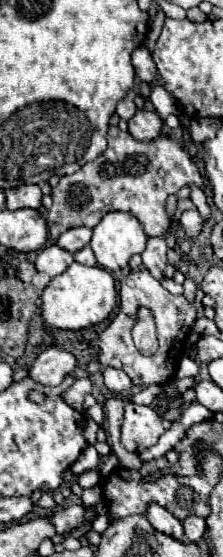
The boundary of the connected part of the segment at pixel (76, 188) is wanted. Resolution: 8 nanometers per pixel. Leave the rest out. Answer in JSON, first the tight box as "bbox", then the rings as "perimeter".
{"bbox":[46,126,204,240],"perimeter":[[[110,126],[106,152],[102,152],[96,160],[82,166],[82,170],[78,170],[76,174],[60,178],[58,186],[52,188],[52,202],[54,204],[46,216],[48,232],[56,240],[62,232],[66,232],[70,228],[80,228],[80,226],[94,228],[104,214],[118,210],[118,212],[128,212],[134,218],[138,218],[138,222],[142,224],[148,238],[166,236],[168,226],[170,226],[170,216],[166,212],[166,198],[170,194],[176,194],[186,184],[196,184],[199,188],[202,186],[204,188],[204,182],[196,164],[190,160],[190,154],[178,142],[174,142],[168,136],[158,136],[150,142],[140,142],[140,140],[132,138],[128,132],[120,130],[118,126]]]}

